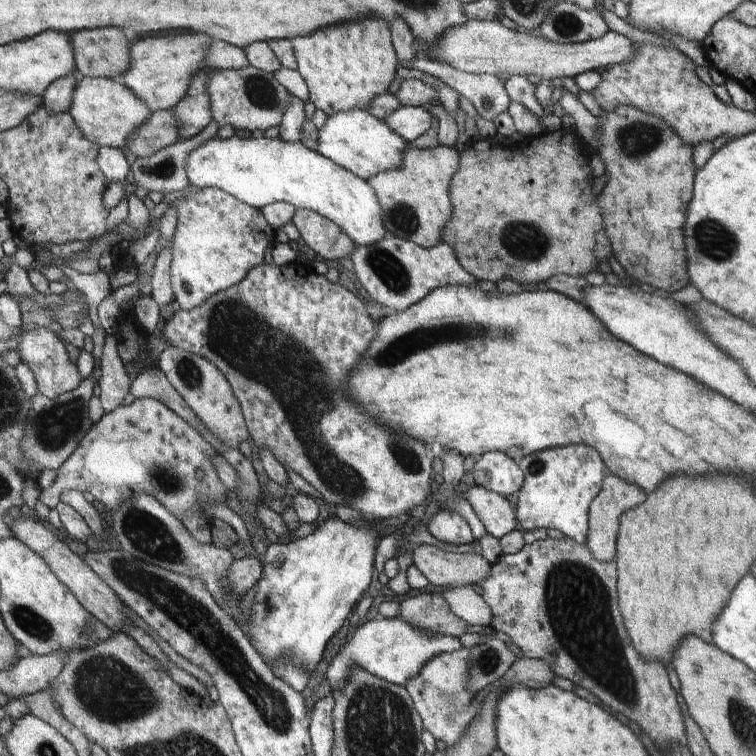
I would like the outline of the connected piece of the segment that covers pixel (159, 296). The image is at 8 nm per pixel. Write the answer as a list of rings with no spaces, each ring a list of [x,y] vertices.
[[[170,238],[161,242],[157,250],[155,269],[153,270],[152,298],[159,304],[159,308],[175,302],[175,296],[171,287],[171,260],[173,242]]]

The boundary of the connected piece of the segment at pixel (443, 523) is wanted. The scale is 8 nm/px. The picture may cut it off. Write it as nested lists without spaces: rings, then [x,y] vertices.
[[[439,510],[428,522],[428,532],[436,540],[446,544],[470,544],[474,542],[474,535],[470,525],[462,514],[456,511]]]

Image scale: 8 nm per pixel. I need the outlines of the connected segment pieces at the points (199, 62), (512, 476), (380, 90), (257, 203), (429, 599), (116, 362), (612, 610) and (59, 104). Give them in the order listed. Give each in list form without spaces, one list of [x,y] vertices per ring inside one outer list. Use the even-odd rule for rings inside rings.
[[[176,34],[176,36],[150,36],[148,38],[132,39],[130,49],[130,68],[120,77],[114,79],[124,86],[130,87],[154,111],[173,109],[186,95],[190,83],[198,69],[205,68],[206,57],[209,56],[209,46],[212,38],[206,34]]]
[[[488,451],[477,458],[472,475],[478,487],[510,496],[523,485],[524,473],[517,462],[500,451]]]
[[[366,17],[362,21],[341,23],[333,27],[317,30],[307,37],[294,37],[291,41],[298,68],[309,90],[309,101],[328,117],[354,109],[366,111],[373,105],[374,99],[384,93],[395,79],[400,67],[391,41],[390,26],[382,19]]]
[[[234,134],[227,140],[214,137],[195,148],[187,160],[187,179],[192,185],[223,190],[251,207],[261,209],[273,202],[287,202],[297,209],[308,209],[334,222],[356,245],[368,246],[381,241],[387,234],[382,220],[382,207],[377,194],[365,179],[320,153],[306,148],[301,142],[285,143],[278,137],[267,139],[240,138]]]
[[[422,592],[418,596],[404,600],[399,605],[401,614],[398,617],[431,633],[459,638],[467,632],[466,627],[469,624],[454,614],[440,593]]]
[[[106,334],[103,354],[98,363],[102,370],[102,378],[98,383],[101,405],[106,413],[113,411],[122,404],[131,390],[132,378],[126,369],[125,362],[117,351],[117,338]]]
[[[549,536],[531,545],[524,545],[516,553],[503,554],[498,562],[491,564],[490,576],[478,585],[493,614],[490,626],[494,631],[508,634],[512,642],[524,652],[526,659],[547,662],[555,676],[572,680],[576,687],[595,694],[614,712],[636,722],[663,755],[673,745],[688,748],[676,691],[670,685],[665,666],[658,661],[643,659],[636,652],[627,633],[618,606],[615,560],[609,563],[597,561],[585,544],[578,544],[566,536],[558,540]]]
[[[72,74],[50,83],[42,94],[43,105],[48,114],[69,112],[78,79],[79,75]]]

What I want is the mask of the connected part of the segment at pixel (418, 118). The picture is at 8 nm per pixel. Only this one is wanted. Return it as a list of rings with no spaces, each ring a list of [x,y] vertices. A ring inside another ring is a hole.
[[[402,106],[384,120],[396,134],[410,144],[422,136],[433,124],[433,116],[423,107]]]

